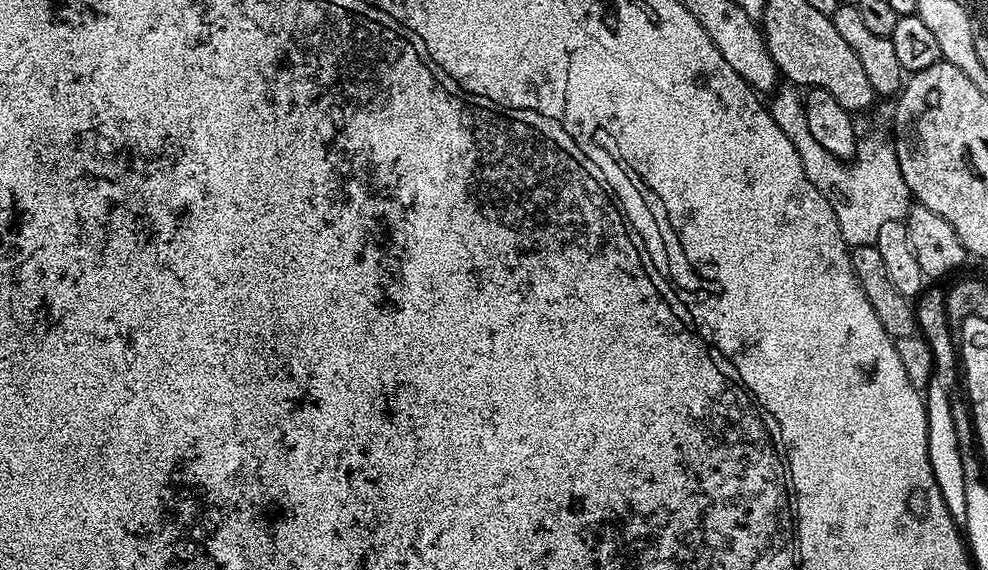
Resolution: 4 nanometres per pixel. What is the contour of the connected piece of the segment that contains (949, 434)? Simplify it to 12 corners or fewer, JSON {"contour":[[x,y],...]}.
{"contour":[[958,368],[925,391],[931,470],[952,520],[966,518],[966,474],[954,430]]}

